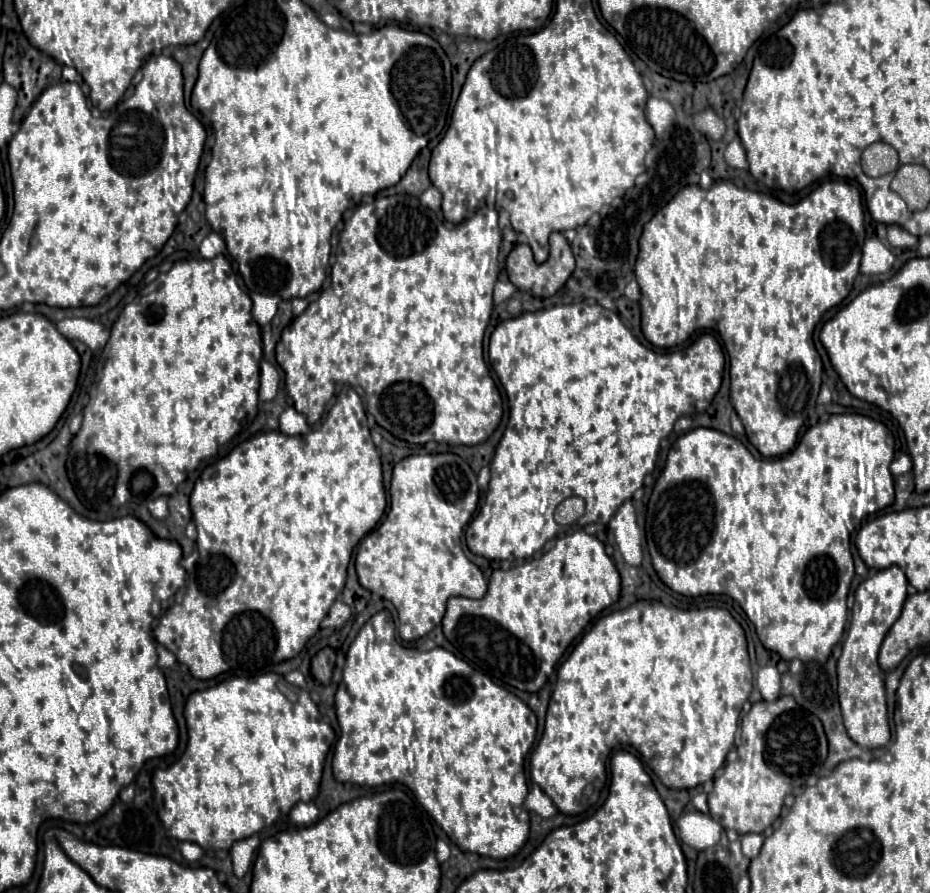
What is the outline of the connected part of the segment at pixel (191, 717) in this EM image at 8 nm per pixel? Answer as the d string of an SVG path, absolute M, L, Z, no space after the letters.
M263 674L263 676L259 676L259 680L253 680L253 682L247 682L247 678L231 678L231 680L225 680L225 682L217 684L217 686L213 686L213 688L195 692L187 700L185 720L187 720L187 730L189 730L189 742L187 742L185 754L171 768L157 770L153 774L155 794L159 798L163 798L163 810L161 810L159 816L163 820L163 826L167 828L169 836L173 836L177 840L183 840L183 842L185 840L195 842L203 850L229 850L235 842L261 832L267 824L273 826L281 818L281 814L289 814L295 804L311 802L317 796L319 782L321 782L321 772L323 772L323 762L325 762L325 756L327 756L331 744L335 742L335 732L321 718L319 708L311 702L309 694L305 690L289 684L283 676L279 676L279 674Z

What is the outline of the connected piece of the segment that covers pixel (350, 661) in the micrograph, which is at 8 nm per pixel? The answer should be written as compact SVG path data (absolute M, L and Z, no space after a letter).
M383 610L383 612L377 612L353 640L353 644L347 652L345 668L343 668L343 682L339 684L337 694L335 694L335 706L337 706L337 720L341 726L341 736L335 744L335 754L333 754L333 776L337 782L351 782L351 784L359 784L359 786L381 786L381 784L389 784L389 782L399 782L399 784L407 786L415 794L417 802L443 828L443 832L449 836L449 840L453 844L457 844L459 850L463 850L463 852L475 852L481 856L503 860L503 858L517 854L523 848L523 844L529 836L529 812L523 806L529 790L527 790L527 778L525 778L523 764L525 764L527 752L531 750L531 746L535 742L537 718L529 710L529 706L523 704L515 694L497 686L491 678L473 670L467 662L459 660L445 648L433 648L427 652L419 652L415 648L403 646L395 638L395 624L393 624L391 614L387 610Z

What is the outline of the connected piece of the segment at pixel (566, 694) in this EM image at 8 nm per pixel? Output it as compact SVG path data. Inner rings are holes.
M635 602L627 610L607 614L593 624L593 628L579 640L579 644L573 648L573 652L567 656L567 660L557 670L557 686L551 694L545 732L543 732L543 738L539 740L537 748L531 754L531 766L529 766L531 768L531 780L553 800L553 804L563 814L569 814L569 816L583 814L593 804L597 804L597 800L599 800L599 796L605 788L607 758L613 754L613 750L617 752L627 744L627 746L631 746L639 752L643 762L657 774L657 778L667 788L687 790L687 788L695 788L699 784L705 784L705 782L713 780L715 772L723 766L729 750L733 748L735 732L739 728L739 714L741 714L741 708L747 702L747 698L751 694L751 688L753 688L751 682L753 682L753 676L751 676L751 664L749 664L749 654L747 654L747 642L745 642L743 628L723 608L679 610L679 608L663 606L661 602Z

